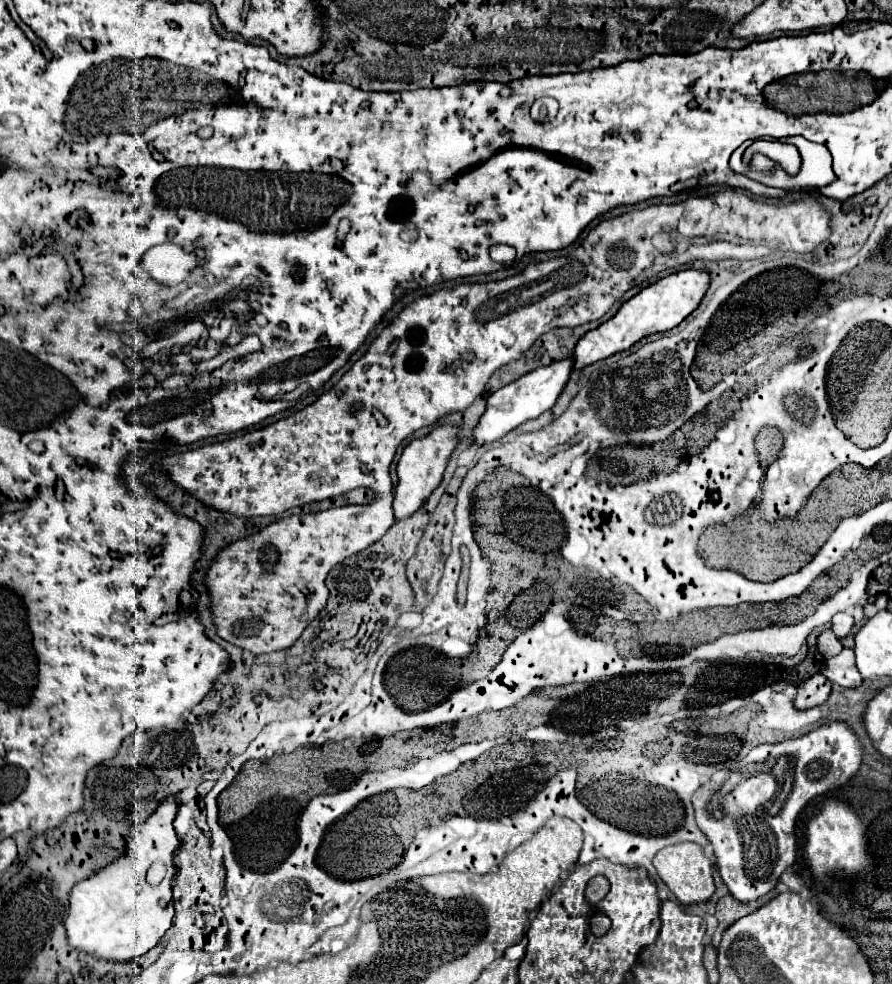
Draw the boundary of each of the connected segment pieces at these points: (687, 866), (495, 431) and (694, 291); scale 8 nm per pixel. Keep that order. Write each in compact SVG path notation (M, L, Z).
M676 843L670 847L664 847L654 857L654 867L660 875L660 879L668 885L668 889L678 897L680 903L702 903L708 901L714 895L714 879L712 879L712 863L702 853L700 845L696 843Z
M566 357L562 361L554 361L546 367L538 367L526 375L522 375L520 379L512 381L510 385L498 389L496 393L492 393L488 397L488 407L486 407L486 413L482 415L476 431L474 431L474 437L476 437L476 443L482 445L482 443L492 443L500 437L504 437L508 431L516 429L518 425L522 425L524 421L528 419L536 419L540 417L544 411L552 409L558 395L562 393L562 389L566 387L568 379L570 379L570 371L574 367L574 359L572 357Z
M684 269L684 271L672 273L664 279L648 285L636 297L628 299L612 319L608 319L606 323L602 323L594 331L586 333L578 341L576 351L574 351L576 369L586 367L590 363L596 363L600 359L606 359L618 351L630 349L642 337L648 337L658 331L674 329L700 305L708 287L710 287L710 275L706 271L698 271L698 269Z

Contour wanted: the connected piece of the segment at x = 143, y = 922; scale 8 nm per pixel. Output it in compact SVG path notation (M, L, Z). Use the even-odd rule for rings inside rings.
M176 797L160 801L158 813L152 813L126 837L126 853L96 871L86 881L74 885L70 893L70 915L66 919L66 933L72 947L112 961L132 961L152 947L156 947L162 935L170 929L174 917L172 905L172 875L174 853L180 847L180 839L172 827L178 813ZM160 859L166 863L166 877L160 885L152 887L146 881L146 871Z

